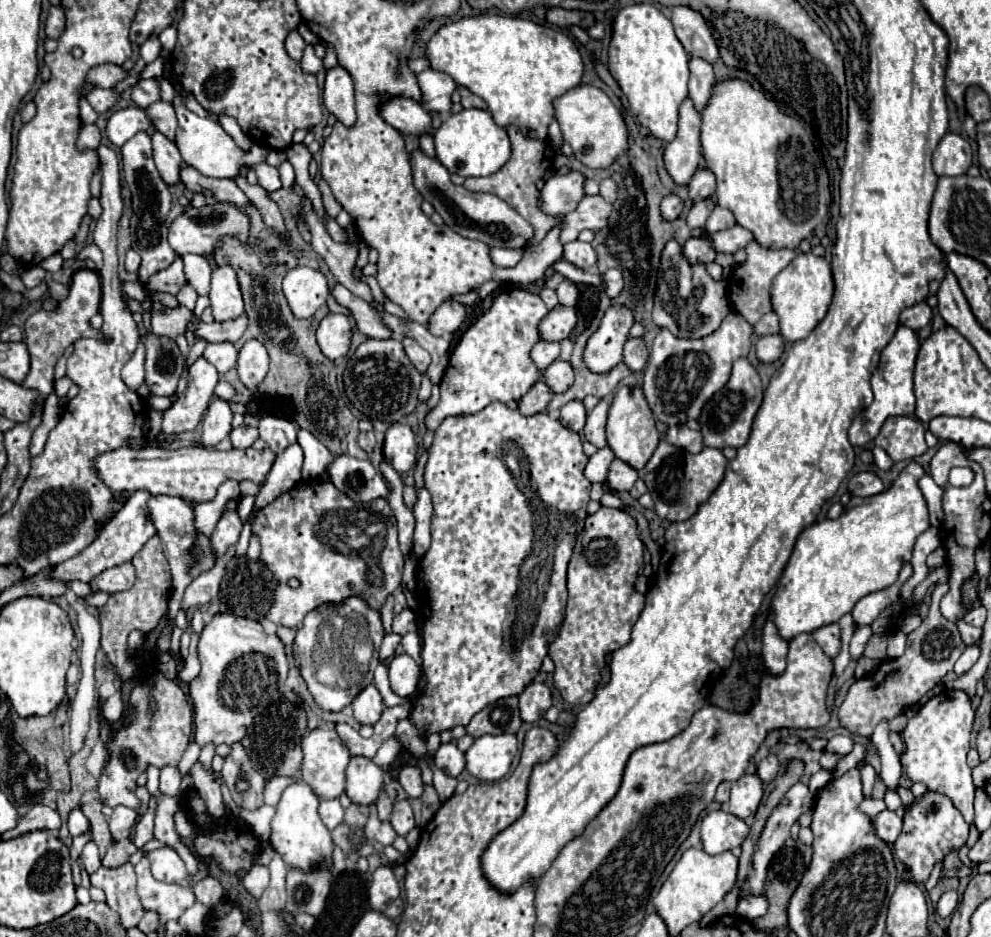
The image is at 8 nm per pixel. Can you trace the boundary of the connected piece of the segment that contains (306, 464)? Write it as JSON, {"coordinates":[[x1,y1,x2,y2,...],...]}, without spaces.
{"coordinates":[[299,429,297,433,297,443,303,449,305,461,303,461,303,469,301,469,301,477,303,479,315,479,317,475,321,475,327,465,333,461,333,455,329,453,329,449,325,445,321,445,309,431]]}

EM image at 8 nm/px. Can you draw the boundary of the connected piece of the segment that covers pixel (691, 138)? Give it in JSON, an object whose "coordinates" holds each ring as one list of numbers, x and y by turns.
{"coordinates":[[685,99,685,103,679,109,677,137,665,145,663,153,665,169,677,185,683,187,689,185,693,173,699,169,701,159,699,133,701,133,701,115,695,111,691,99]]}

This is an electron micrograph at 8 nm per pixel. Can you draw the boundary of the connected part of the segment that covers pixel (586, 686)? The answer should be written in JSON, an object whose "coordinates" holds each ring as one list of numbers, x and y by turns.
{"coordinates":[[601,507,595,515,589,515,585,519,583,533,577,537,573,557,569,561,567,615,559,635,549,645,549,657,555,663,553,681,567,703,587,705,593,699,595,687,601,683,601,669,605,665,605,657,613,653,615,649,629,643,631,629,635,621,639,619,643,601,645,601,645,595,633,589,633,583,637,579,637,571,641,569,641,565,643,565,643,543,637,537,637,523,631,515,627,515,623,509]]}

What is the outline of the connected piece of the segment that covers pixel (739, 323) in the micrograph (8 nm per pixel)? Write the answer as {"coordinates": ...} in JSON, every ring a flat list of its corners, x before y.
{"coordinates":[[731,311,721,327,703,339,677,339,667,329,661,329,653,341,649,365,643,377,643,393,655,417,665,425,697,419,703,405,729,381,731,365,739,357,747,357,751,349,753,327]]}

